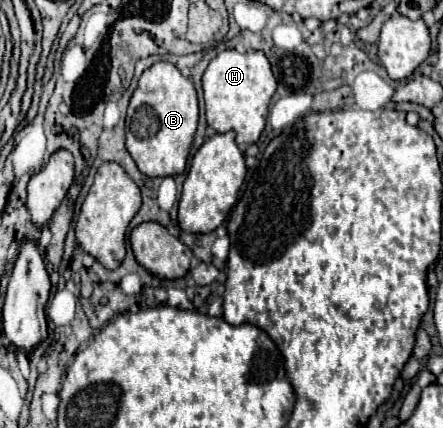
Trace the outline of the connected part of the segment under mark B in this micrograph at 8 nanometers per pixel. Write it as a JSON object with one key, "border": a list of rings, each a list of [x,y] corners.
{"border":[[[156,62],[142,72],[128,104],[126,148],[138,170],[150,178],[176,176],[186,170],[190,146],[198,124],[198,98],[190,78],[174,64]]]}

